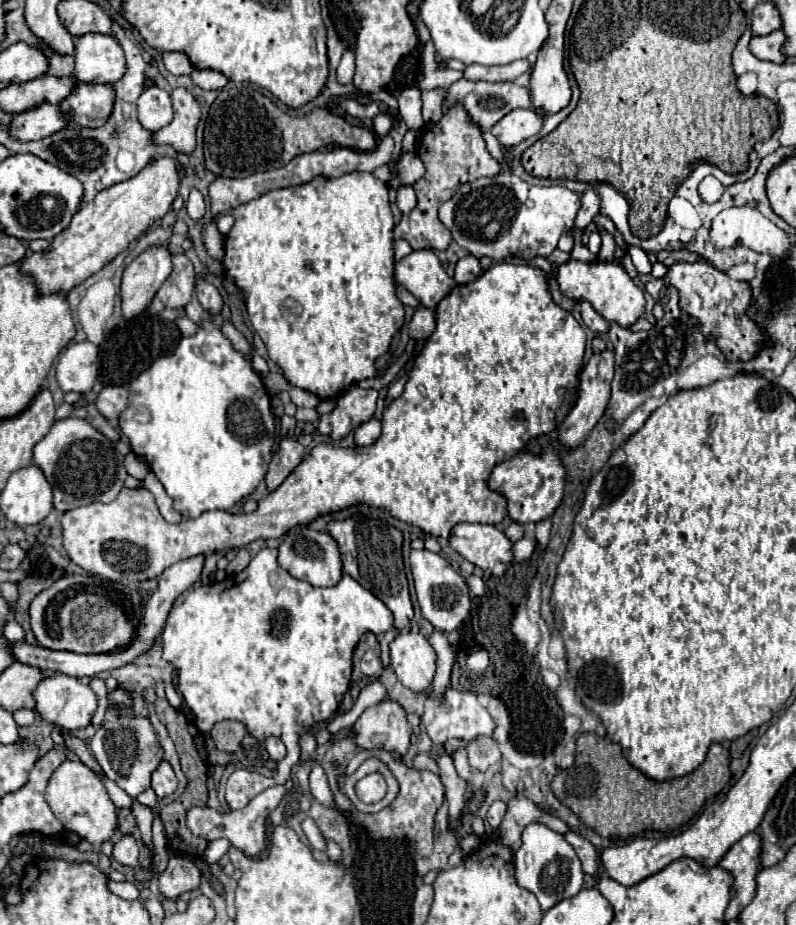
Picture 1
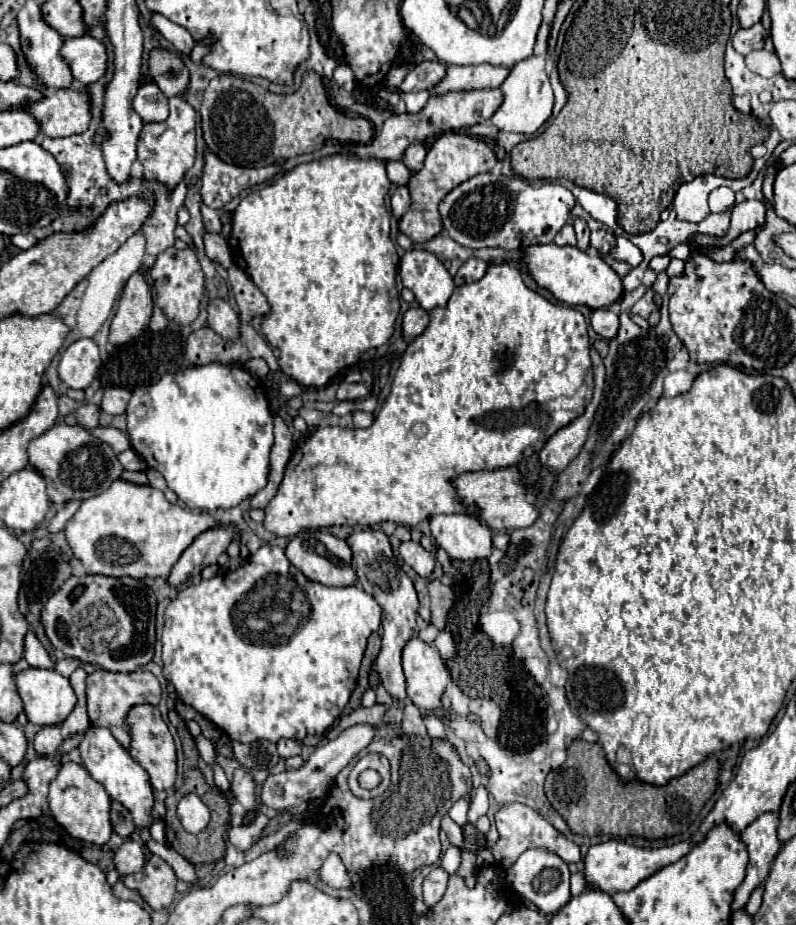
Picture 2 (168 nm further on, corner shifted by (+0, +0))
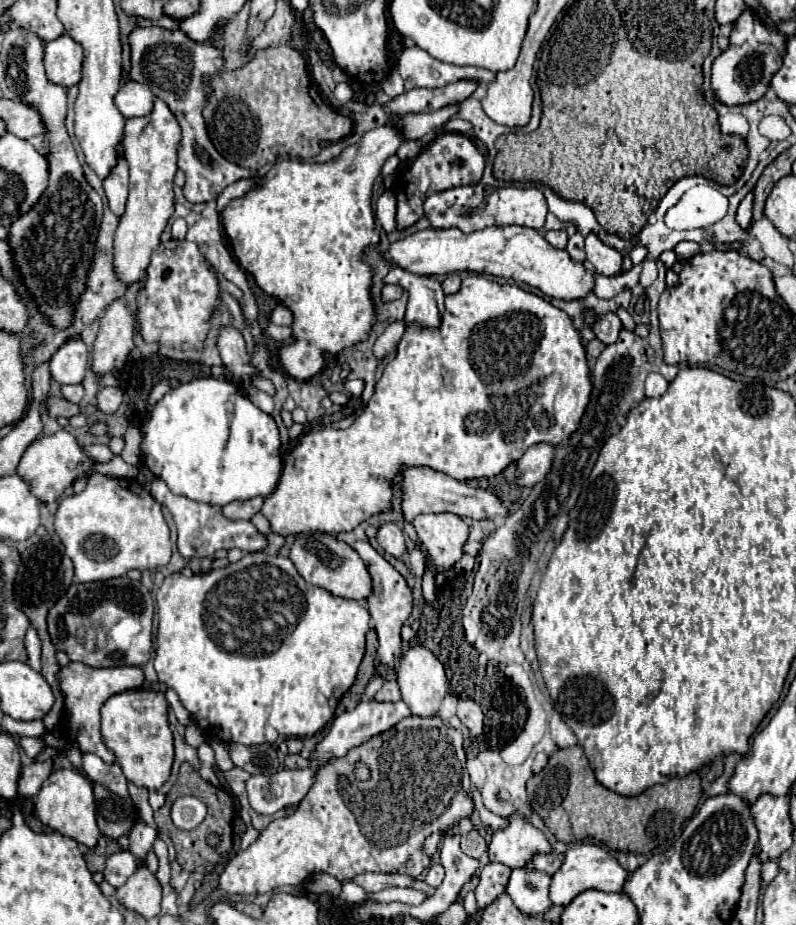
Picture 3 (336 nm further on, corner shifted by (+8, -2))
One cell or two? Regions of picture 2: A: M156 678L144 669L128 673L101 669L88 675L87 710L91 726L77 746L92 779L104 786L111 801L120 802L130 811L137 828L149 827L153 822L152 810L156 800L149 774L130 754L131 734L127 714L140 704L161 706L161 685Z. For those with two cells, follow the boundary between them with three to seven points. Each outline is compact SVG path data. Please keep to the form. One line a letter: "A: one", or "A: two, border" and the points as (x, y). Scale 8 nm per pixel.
A: two, border (91, 726), (97, 725), (107, 728), (128, 749)

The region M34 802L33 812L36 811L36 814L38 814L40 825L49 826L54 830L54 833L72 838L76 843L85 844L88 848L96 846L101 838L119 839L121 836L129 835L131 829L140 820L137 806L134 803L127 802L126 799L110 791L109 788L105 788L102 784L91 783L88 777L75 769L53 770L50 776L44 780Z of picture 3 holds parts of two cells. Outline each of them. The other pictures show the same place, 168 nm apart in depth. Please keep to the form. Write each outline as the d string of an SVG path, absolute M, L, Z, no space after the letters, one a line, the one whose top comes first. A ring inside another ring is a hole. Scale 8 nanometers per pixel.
M75 769L53 770L44 780L41 790L34 798L39 824L49 826L54 833L72 838L78 844L85 844L88 848L96 846L102 838L96 820L96 809L91 780Z
M92 783L96 820L102 838L119 839L129 835L140 820L137 806L105 788L102 784Z

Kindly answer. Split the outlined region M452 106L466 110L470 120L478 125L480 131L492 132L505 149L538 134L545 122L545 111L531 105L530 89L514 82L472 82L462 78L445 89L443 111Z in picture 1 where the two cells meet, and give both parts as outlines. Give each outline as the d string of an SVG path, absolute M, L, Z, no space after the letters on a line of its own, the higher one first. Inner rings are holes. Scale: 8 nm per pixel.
M462 78L445 89L443 111L452 106L460 106L463 110L466 110L470 120L478 125L480 131L490 131L495 122L498 122L511 110L531 106L530 89L516 85L514 82L472 82Z
M519 107L505 114L489 132L492 132L505 149L540 132L545 122L545 111L541 107Z

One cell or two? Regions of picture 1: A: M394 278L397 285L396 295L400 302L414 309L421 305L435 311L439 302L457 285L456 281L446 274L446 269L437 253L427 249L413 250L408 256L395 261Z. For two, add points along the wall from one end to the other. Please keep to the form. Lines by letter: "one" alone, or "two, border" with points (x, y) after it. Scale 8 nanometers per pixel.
A: two, border (397, 285), (403, 285), (420, 304)

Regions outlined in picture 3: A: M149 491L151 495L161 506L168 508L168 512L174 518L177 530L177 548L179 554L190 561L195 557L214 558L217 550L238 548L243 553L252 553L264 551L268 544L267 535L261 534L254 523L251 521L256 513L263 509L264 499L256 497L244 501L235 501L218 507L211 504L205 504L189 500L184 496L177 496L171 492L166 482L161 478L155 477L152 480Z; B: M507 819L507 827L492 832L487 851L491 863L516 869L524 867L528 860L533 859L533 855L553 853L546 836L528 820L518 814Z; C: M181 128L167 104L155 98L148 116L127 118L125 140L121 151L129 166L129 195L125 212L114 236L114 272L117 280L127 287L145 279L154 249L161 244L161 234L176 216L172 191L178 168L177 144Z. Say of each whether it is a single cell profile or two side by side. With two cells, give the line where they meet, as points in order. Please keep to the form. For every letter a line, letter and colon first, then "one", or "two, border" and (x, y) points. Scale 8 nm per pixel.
A: two, border (221, 507), (221, 513), (229, 519), (246, 519), (250, 521)
B: one
C: one

